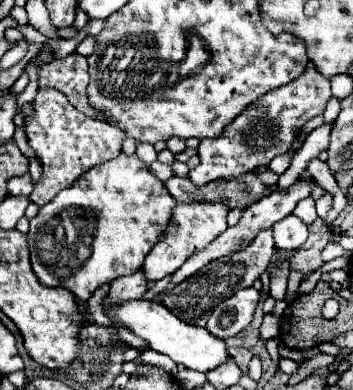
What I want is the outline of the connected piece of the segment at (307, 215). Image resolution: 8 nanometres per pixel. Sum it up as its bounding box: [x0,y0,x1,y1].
[295,197,317,225]

